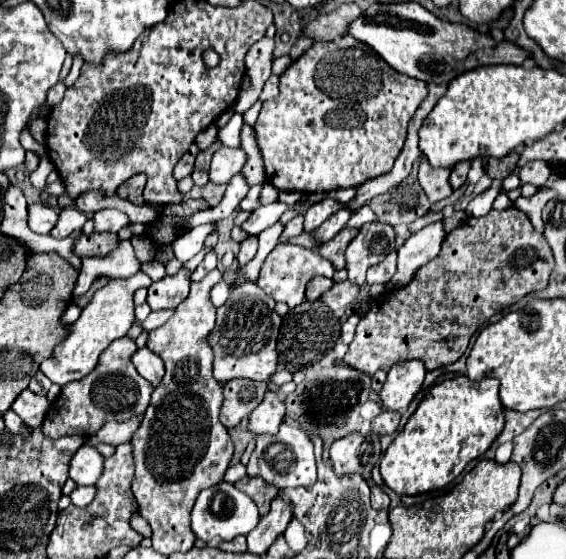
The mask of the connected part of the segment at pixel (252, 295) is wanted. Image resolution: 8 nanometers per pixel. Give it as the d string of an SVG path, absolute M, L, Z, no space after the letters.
M241 284L231 288L229 300L217 308L217 322L207 342L213 348L213 376L217 382L225 384L233 378L265 380L268 389L279 392L280 389L270 380L277 368L277 334L281 326L281 316L275 312L275 302L271 296L261 292L255 284Z

